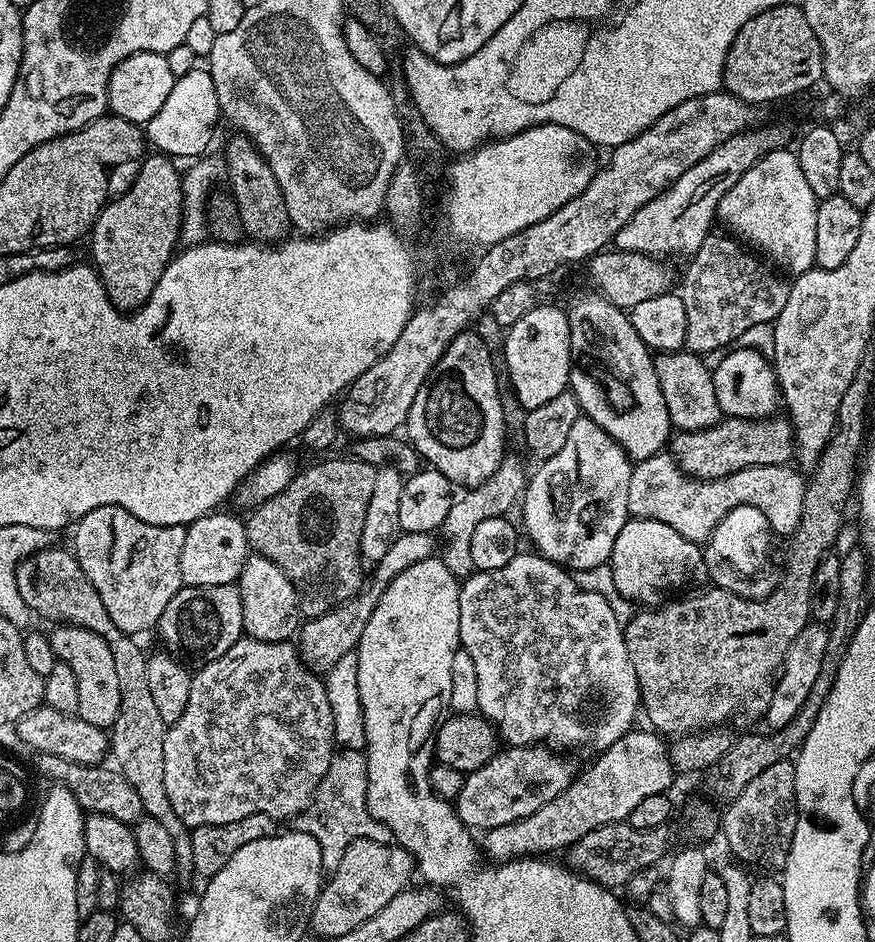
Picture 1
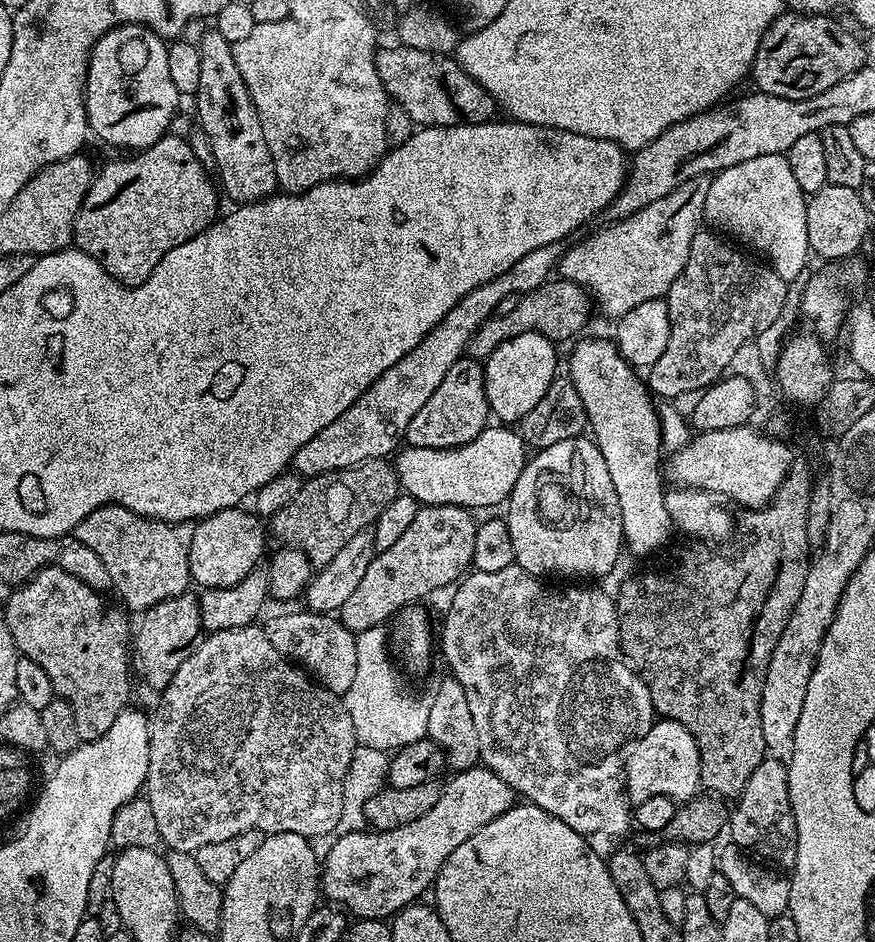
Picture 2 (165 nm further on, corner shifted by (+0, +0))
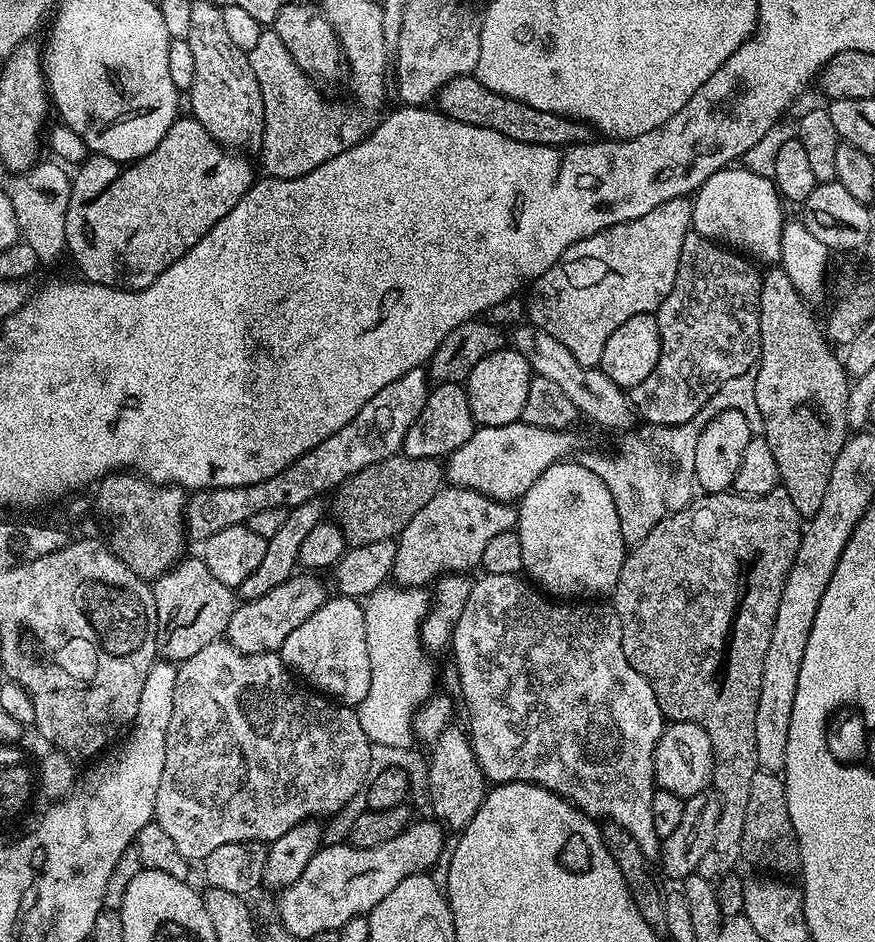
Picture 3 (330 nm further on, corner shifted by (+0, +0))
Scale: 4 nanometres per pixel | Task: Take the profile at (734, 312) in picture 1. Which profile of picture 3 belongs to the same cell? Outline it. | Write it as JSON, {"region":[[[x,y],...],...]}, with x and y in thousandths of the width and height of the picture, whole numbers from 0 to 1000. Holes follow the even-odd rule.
{"region":[[[787,245],[784,257],[779,257],[779,270],[775,274],[775,291],[766,312],[749,331],[754,356],[752,389],[729,410],[720,414],[720,424],[726,441],[731,442],[737,451],[754,450],[770,453],[784,449],[816,418],[825,406],[843,401],[843,397],[861,394],[869,385],[869,298],[870,290],[864,290],[865,281],[858,275],[842,270],[815,255]]]}

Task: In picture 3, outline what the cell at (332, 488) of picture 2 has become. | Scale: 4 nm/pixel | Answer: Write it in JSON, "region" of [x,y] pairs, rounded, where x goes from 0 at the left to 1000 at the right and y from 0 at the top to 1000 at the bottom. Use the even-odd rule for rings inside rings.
{"region":[[[454,482],[432,490],[427,495],[418,495],[411,501],[399,505],[387,518],[383,519],[377,531],[377,544],[382,547],[382,555],[389,559],[393,568],[394,579],[408,582],[418,580],[423,575],[437,575],[456,570],[459,563],[464,563],[464,554],[501,524],[509,513],[509,502],[505,500],[505,493],[502,487],[488,488],[487,486],[469,486],[461,482]]]}

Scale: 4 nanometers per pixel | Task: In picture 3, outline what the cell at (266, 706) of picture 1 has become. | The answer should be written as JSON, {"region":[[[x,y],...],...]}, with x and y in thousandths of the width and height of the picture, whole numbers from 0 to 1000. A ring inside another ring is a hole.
{"region":[[[248,682],[240,686],[231,686],[231,690],[226,690],[226,694],[222,694],[222,699],[216,701],[205,702],[201,709],[201,723],[199,724],[199,754],[192,759],[192,778],[190,779],[190,813],[185,813],[185,826],[181,830],[181,847],[176,855],[176,870],[179,875],[190,881],[191,885],[199,895],[203,898],[203,903],[216,913],[216,915],[232,915],[240,902],[249,902],[249,898],[258,898],[258,894],[281,894],[282,892],[301,892],[310,894],[322,890],[322,885],[327,885],[327,881],[331,881],[336,877],[355,872],[358,868],[366,868],[361,866],[379,866],[383,862],[389,862],[407,844],[413,844],[414,838],[417,835],[418,829],[423,824],[423,816],[425,815],[425,792],[426,789],[421,785],[418,775],[414,775],[414,766],[411,765],[408,753],[397,747],[385,745],[383,742],[376,741],[363,734],[358,732],[352,728],[344,728],[342,730],[339,719],[335,717],[330,708],[325,704],[320,694],[313,692],[296,692],[295,694],[281,694],[280,692],[271,692],[266,684],[259,682]]]}

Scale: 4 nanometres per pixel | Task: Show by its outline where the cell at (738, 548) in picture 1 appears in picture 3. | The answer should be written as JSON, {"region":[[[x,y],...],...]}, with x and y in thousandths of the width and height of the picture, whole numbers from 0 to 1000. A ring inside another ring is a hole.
{"region":[[[606,342],[586,347],[584,352],[584,368],[589,369],[592,376],[600,378],[611,398],[629,401],[629,406],[640,411],[649,419],[651,427],[656,427],[659,438],[664,443],[673,442],[679,449],[687,450],[690,454],[718,456],[723,453],[725,434],[719,417],[707,412],[702,406],[697,406],[697,401],[693,401],[693,397],[687,395],[685,390],[665,389],[658,383],[656,376],[651,376],[651,372],[647,372],[647,367],[638,363],[638,359],[624,355]]]}

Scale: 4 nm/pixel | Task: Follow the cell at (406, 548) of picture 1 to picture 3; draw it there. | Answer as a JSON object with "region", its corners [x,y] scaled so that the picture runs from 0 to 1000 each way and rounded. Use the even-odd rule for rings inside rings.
{"region":[[[518,516],[504,517],[503,522],[501,524],[496,524],[496,529],[491,529],[491,533],[487,533],[487,537],[482,537],[482,541],[478,541],[478,546],[473,546],[473,550],[469,550],[469,554],[464,554],[464,563],[459,563],[457,565],[457,568],[453,573],[453,596],[448,602],[447,615],[458,624],[482,624],[502,616],[504,611],[538,608],[538,603],[542,603],[542,605],[549,603],[551,587],[555,584],[555,575],[560,575],[560,571],[566,571],[569,567],[586,564],[586,562],[591,559],[591,556],[592,544],[584,534],[562,531],[560,528],[553,527],[551,523],[542,519],[522,518]]]}

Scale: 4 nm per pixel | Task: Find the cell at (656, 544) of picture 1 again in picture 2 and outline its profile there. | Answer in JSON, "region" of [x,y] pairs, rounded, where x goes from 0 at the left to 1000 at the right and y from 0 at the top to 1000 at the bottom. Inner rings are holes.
{"region":[[[659,360],[653,366],[655,367],[654,379],[649,382],[648,398],[661,414],[661,423],[665,423],[665,431],[672,441],[672,454],[688,486],[693,486],[693,499],[697,499],[697,507],[702,511],[702,521],[706,524],[706,541],[711,541],[711,563],[717,585],[727,592],[741,590],[744,586],[752,585],[762,575],[763,568],[769,568],[770,565],[766,541],[761,537],[759,528],[761,516],[760,513],[758,515],[754,512],[754,505],[757,510],[757,484],[754,488],[757,468],[752,429],[739,407],[734,402],[733,396],[718,386],[715,380],[711,380],[709,370],[698,360],[667,360]]]}

